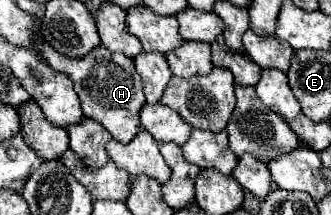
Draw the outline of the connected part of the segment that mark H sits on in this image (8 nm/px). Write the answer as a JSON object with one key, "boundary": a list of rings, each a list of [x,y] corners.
{"boundary":[[[44,41],[38,43],[38,49],[44,53],[54,71],[60,71],[70,77],[86,117],[104,125],[120,143],[130,143],[136,137],[136,133],[140,131],[140,109],[146,105],[146,97],[142,91],[142,79],[136,73],[132,59],[124,57],[122,53],[110,55],[108,49],[104,49],[102,45],[92,49],[92,53],[88,53],[80,61],[60,57],[60,53],[56,53]]]}

